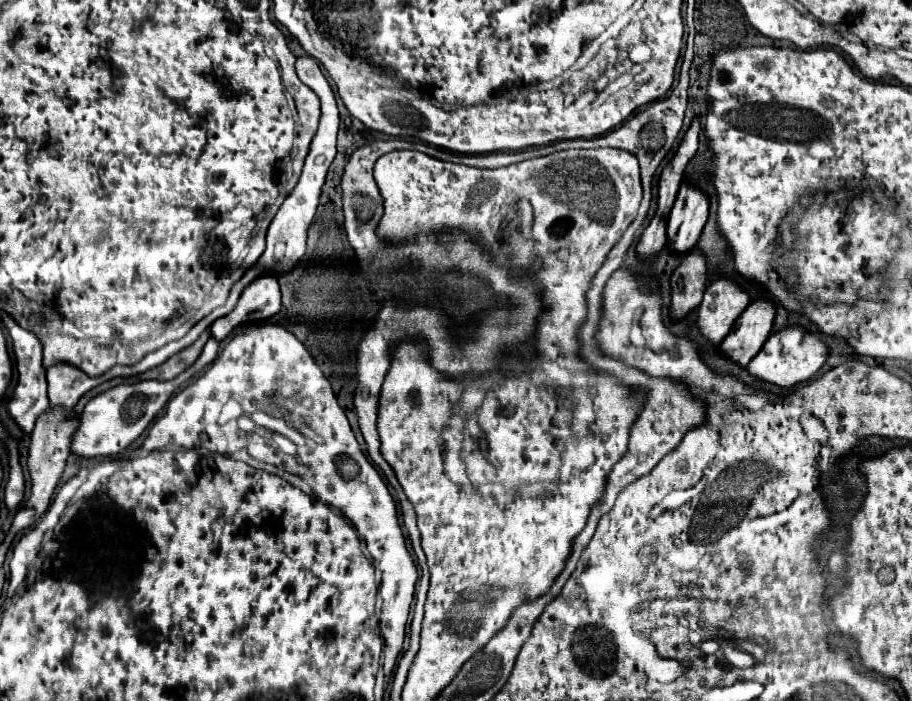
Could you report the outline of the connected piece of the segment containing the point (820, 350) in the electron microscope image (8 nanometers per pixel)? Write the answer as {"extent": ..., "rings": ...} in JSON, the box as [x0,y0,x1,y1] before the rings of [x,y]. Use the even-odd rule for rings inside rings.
{"extent":[747,326,827,390],"rings":[[[789,326],[789,328],[783,328],[769,336],[769,340],[763,344],[761,352],[749,362],[747,372],[755,380],[769,382],[777,388],[789,390],[795,384],[809,380],[825,364],[825,360],[827,360],[827,346],[815,334],[809,334],[799,326]]]}

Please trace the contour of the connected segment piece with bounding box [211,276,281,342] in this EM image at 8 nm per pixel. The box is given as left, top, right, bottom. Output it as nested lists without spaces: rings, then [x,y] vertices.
[[[261,276],[253,280],[241,294],[237,306],[231,314],[219,318],[211,326],[211,336],[215,340],[227,338],[239,324],[263,322],[281,310],[281,290],[275,276]]]

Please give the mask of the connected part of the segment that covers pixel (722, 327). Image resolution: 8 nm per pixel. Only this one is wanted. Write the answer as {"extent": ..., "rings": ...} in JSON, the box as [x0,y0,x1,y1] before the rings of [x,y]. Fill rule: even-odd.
{"extent":[695,278,749,346],"rings":[[[725,278],[711,282],[695,318],[701,336],[711,346],[719,346],[747,304],[749,296],[737,282]]]}

